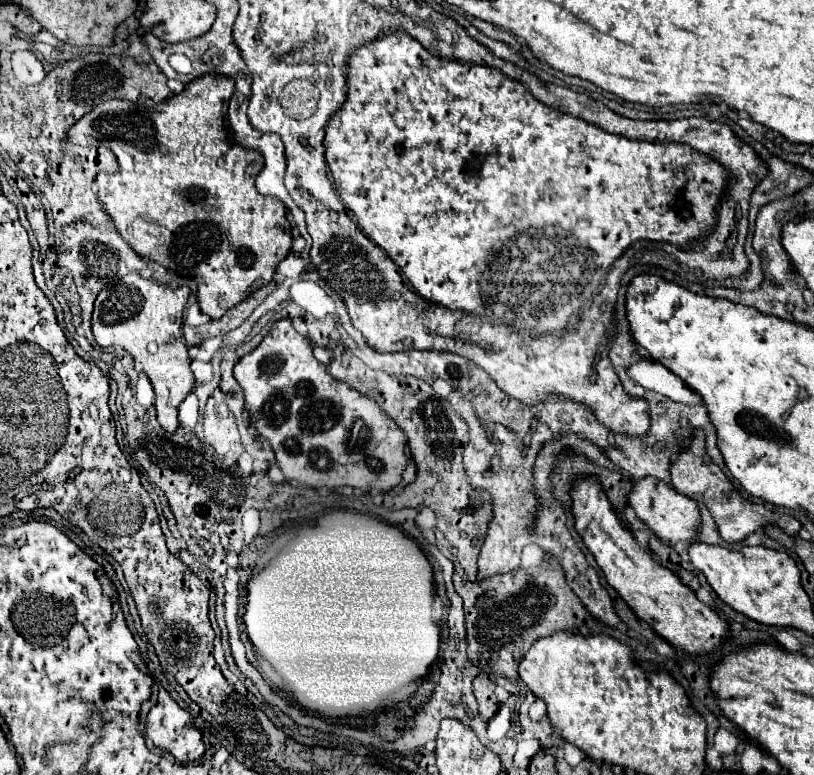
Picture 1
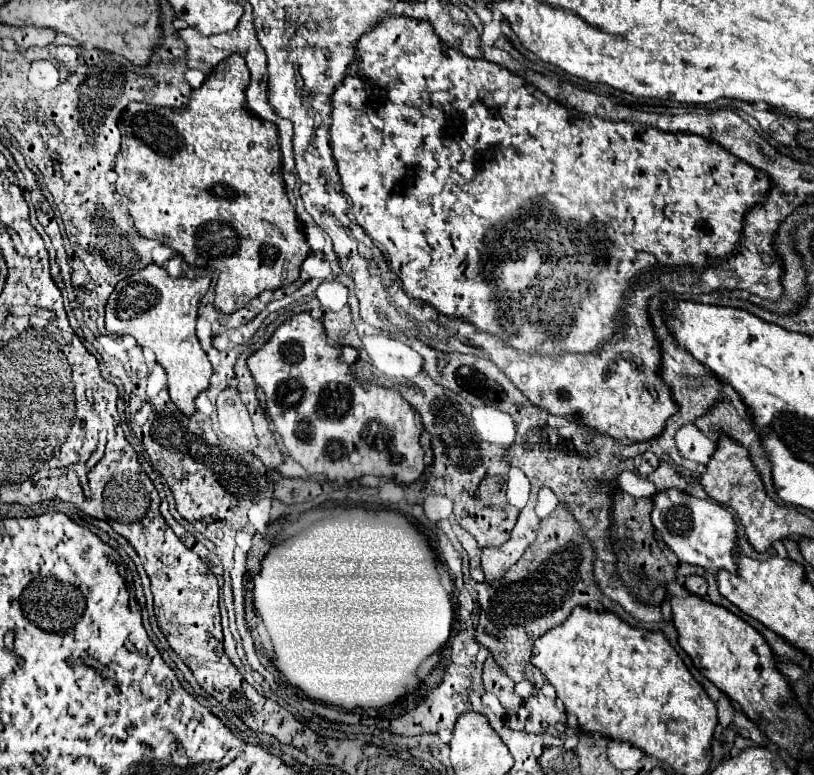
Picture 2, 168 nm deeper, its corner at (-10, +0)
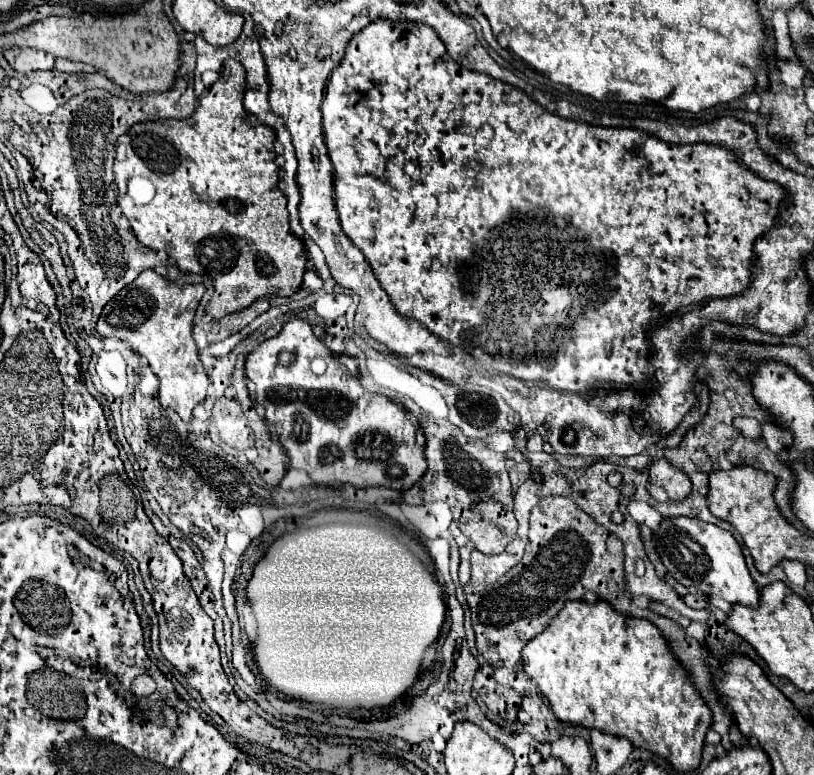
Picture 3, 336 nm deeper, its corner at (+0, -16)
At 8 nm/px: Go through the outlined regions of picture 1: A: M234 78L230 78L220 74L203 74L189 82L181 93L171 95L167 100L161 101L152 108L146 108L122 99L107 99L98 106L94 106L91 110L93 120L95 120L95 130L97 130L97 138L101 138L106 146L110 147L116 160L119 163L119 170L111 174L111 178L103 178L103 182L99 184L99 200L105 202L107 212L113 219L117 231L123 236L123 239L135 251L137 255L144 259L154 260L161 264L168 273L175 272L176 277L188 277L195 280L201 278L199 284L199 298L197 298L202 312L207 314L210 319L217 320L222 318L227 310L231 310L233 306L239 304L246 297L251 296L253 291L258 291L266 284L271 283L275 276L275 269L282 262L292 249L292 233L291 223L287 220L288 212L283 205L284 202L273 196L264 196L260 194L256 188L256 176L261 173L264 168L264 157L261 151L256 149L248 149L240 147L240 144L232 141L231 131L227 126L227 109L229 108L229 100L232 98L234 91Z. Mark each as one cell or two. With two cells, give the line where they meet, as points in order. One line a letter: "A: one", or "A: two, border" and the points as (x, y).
A: one

